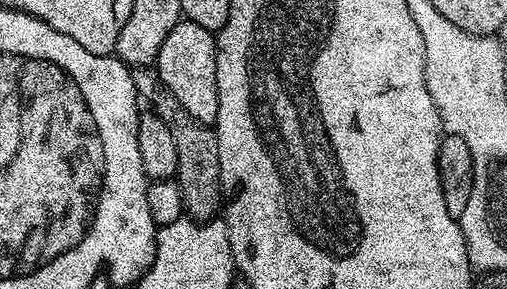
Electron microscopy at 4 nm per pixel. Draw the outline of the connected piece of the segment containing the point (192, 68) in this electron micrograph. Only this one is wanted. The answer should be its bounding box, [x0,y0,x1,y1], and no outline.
[156,19,218,126]

